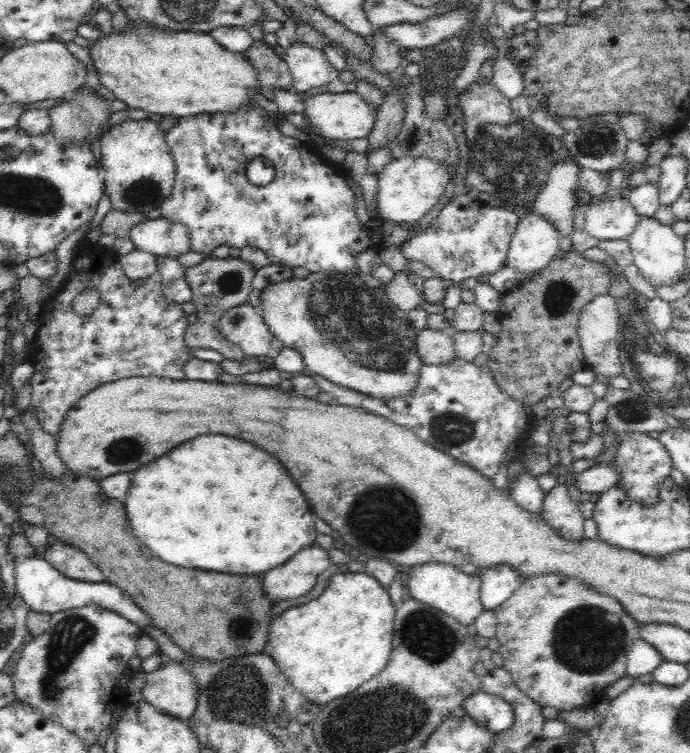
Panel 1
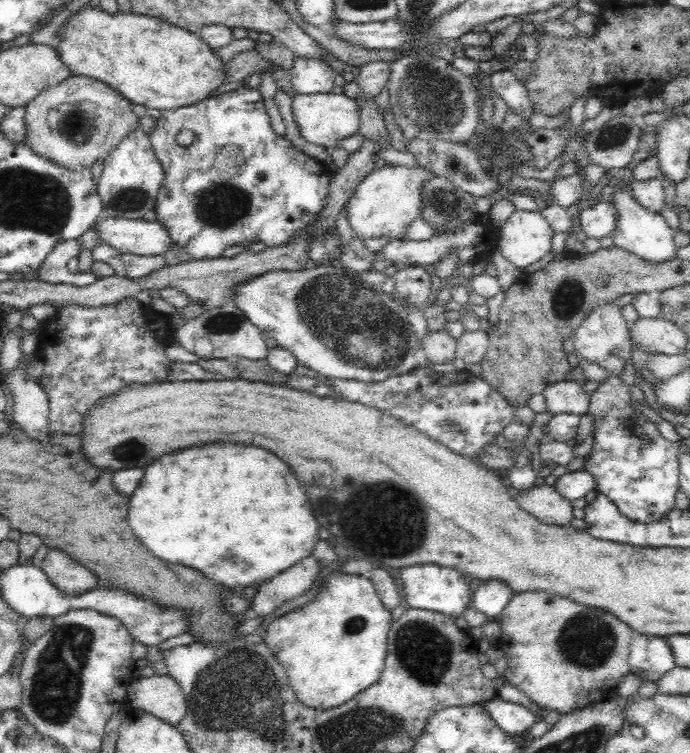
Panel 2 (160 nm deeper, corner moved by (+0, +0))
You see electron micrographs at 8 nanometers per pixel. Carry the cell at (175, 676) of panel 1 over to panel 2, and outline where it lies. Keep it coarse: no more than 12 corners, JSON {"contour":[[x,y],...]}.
{"contour":[[168,674],[134,679],[129,708],[172,726],[187,713]]}

